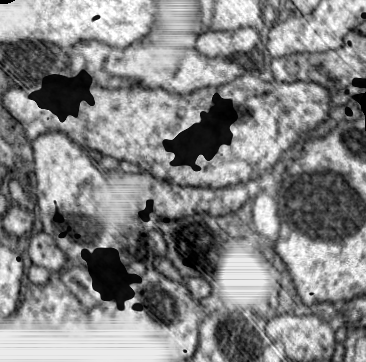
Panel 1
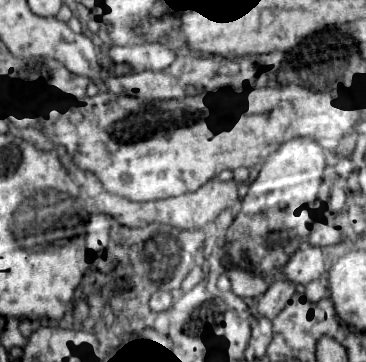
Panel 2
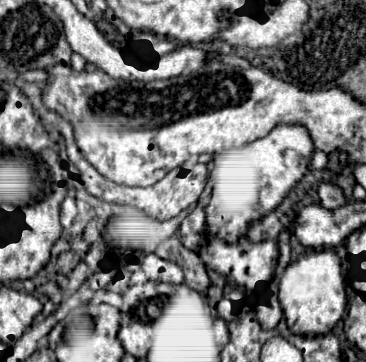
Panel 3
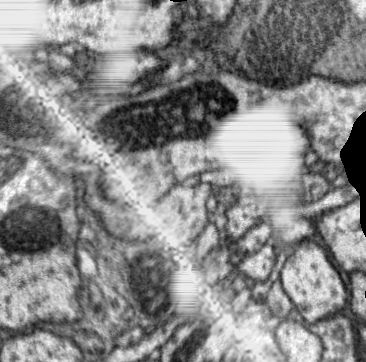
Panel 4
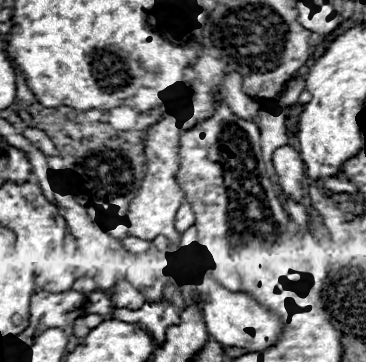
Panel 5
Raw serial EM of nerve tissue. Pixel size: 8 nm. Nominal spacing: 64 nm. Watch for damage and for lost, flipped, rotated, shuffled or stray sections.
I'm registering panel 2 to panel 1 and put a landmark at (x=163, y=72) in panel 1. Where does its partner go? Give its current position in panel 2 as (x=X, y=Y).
(x=191, y=83)

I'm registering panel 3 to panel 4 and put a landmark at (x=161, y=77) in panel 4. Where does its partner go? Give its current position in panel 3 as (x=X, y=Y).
(x=185, y=63)

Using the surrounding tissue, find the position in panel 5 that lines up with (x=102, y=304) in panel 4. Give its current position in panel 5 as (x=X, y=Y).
(x=66, y=121)

